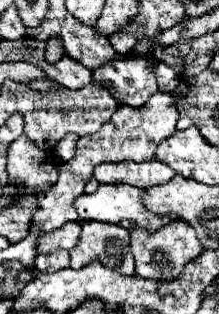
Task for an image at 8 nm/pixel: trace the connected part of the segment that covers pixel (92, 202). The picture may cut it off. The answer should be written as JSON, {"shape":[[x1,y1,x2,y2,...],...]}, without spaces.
{"shape":[[101,183,97,187,95,193,83,193,73,201,73,207,79,213,79,219,89,219,89,221,105,221,105,223,115,223,121,225,125,229,129,229,131,225,137,227,147,227,149,231,155,231,157,227,161,227,161,223,169,223,169,219,175,217,165,217,165,215,153,215,151,211,147,211,139,199,139,189,131,187,131,185,113,185,113,183]]}

